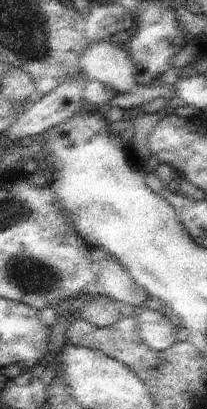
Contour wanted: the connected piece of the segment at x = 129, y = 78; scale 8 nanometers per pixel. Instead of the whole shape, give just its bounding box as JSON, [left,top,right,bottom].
[80,41,136,93]

